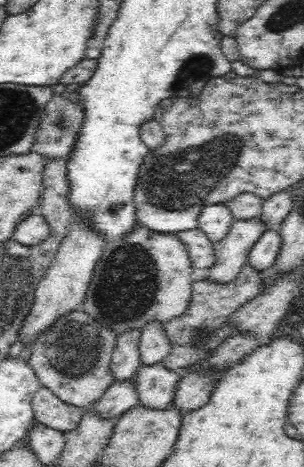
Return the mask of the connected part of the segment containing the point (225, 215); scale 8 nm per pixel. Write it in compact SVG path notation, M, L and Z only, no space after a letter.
M215 204L205 206L199 217L197 217L197 227L207 234L211 242L218 242L223 239L234 222L231 210L225 204Z

